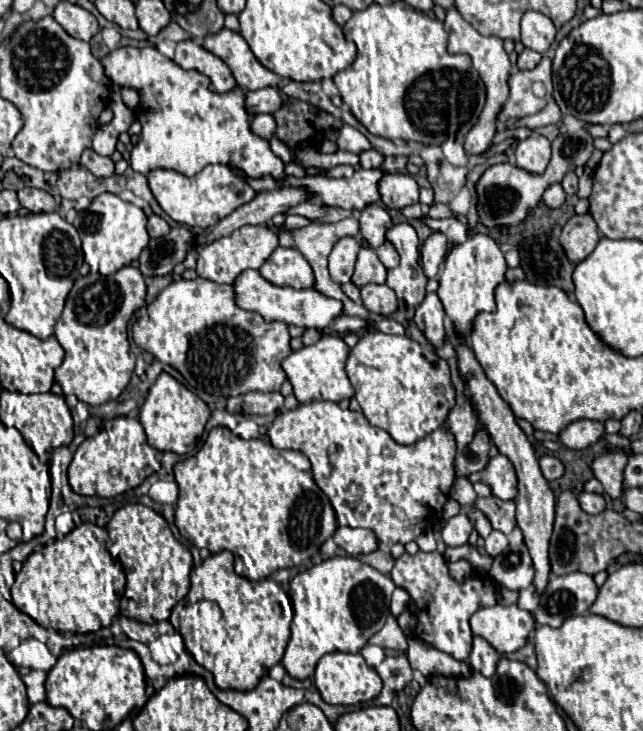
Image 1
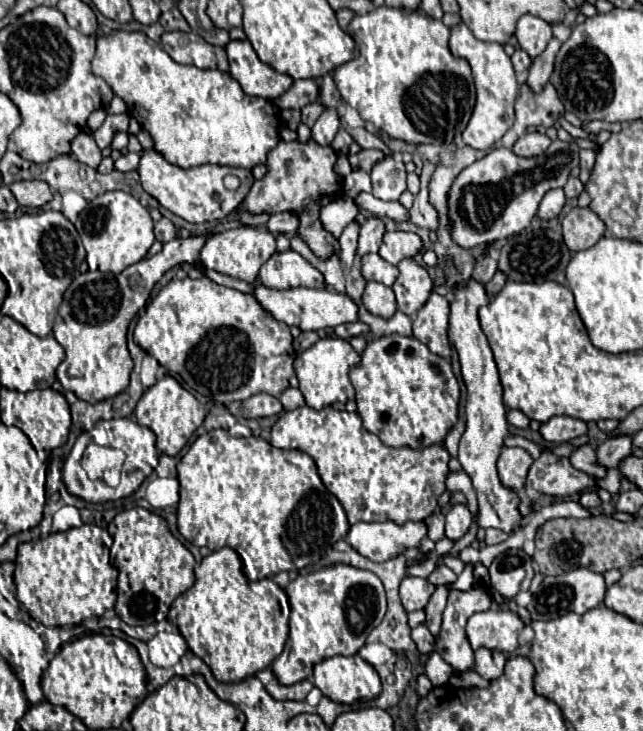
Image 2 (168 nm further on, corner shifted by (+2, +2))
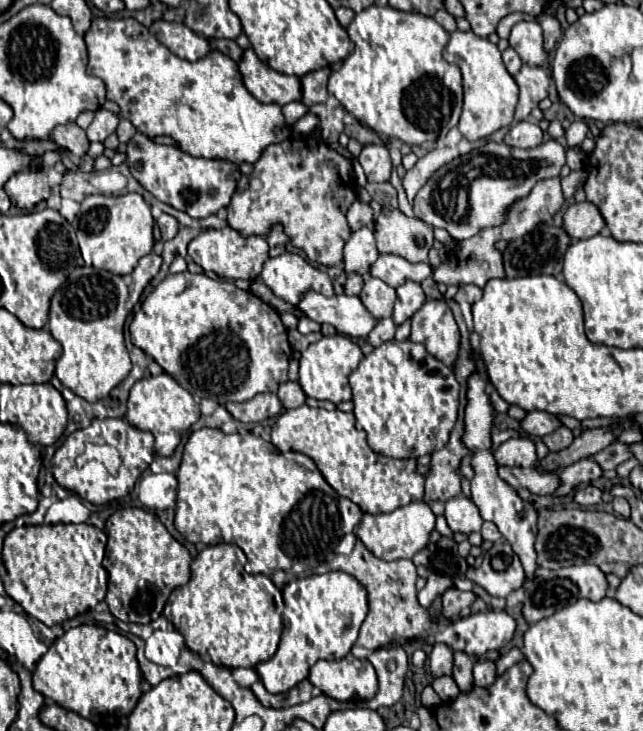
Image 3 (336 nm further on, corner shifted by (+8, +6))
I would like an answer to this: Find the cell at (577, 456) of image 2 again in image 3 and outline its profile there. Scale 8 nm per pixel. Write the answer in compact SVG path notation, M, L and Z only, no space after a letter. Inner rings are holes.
M561 426L559 430L555 430L555 434L549 434L547 438L543 438L543 442L545 442L545 446L547 446L551 452L561 452L561 450L565 450L565 448L571 446L571 442L573 442L573 432L571 432L569 428Z

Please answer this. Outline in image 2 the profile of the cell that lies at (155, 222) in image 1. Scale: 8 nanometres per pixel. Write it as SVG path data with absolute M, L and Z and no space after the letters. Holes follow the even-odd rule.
M161 218L161 220L155 224L155 238L157 238L161 244L165 244L165 242L173 240L175 236L177 236L177 228L173 226L173 222L171 222L171 220Z

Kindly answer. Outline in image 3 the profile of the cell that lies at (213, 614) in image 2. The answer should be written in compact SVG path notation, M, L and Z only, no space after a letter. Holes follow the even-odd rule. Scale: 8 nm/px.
M225 542L207 546L203 552L199 552L191 564L191 580L171 592L162 613L183 634L189 650L199 656L207 656L215 666L225 668L253 668L259 662L269 660L277 650L283 630L282 612L285 604L281 590L265 575L247 574L238 560L239 554L243 557L240 548Z

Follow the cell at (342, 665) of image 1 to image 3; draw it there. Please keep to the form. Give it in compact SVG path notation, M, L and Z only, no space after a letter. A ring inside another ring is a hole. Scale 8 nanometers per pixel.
M347 654L345 658L341 660L319 660L317 664L311 666L311 672L309 672L309 682L319 688L323 694L327 694L329 698L335 698L339 702L345 702L345 700L369 700L377 694L377 676L375 676L375 670L371 666L369 660L359 660L351 654Z

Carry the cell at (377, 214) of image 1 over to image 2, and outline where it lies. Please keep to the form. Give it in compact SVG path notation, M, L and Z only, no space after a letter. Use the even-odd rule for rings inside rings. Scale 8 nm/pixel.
M367 218L361 224L361 234L359 234L359 248L357 256L365 256L369 252L379 252L381 238L385 234L385 224L379 218Z

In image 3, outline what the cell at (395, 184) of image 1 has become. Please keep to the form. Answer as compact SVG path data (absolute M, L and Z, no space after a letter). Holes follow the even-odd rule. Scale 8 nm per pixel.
M365 146L363 152L359 154L359 162L367 174L369 182L389 182L391 178L391 158L389 158L389 150L385 146Z

